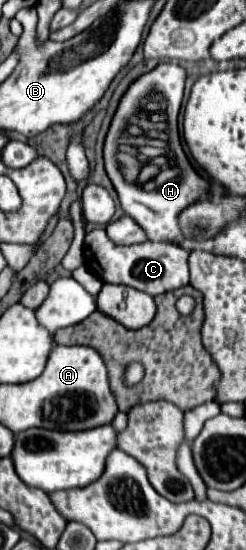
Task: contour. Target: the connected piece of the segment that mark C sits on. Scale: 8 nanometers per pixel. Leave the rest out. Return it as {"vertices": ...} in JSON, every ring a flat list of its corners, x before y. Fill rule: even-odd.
{"vertices":[[96,228,88,232,84,238,84,266,88,268,88,272,98,276,102,282,126,284,150,296,158,296,158,294,164,294,168,290,176,290,188,284,190,280,188,254,190,254,188,250,172,242,146,240,142,244,120,246,108,238,104,228]]}

